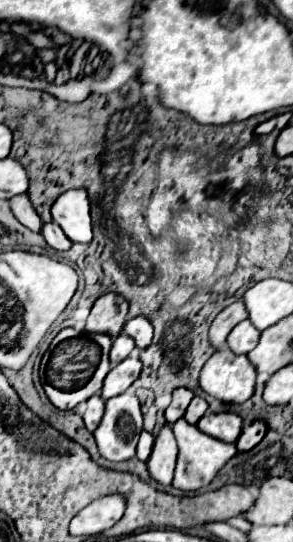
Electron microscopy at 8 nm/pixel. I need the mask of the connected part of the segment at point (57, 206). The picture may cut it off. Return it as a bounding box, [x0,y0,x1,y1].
[52,188,92,242]

